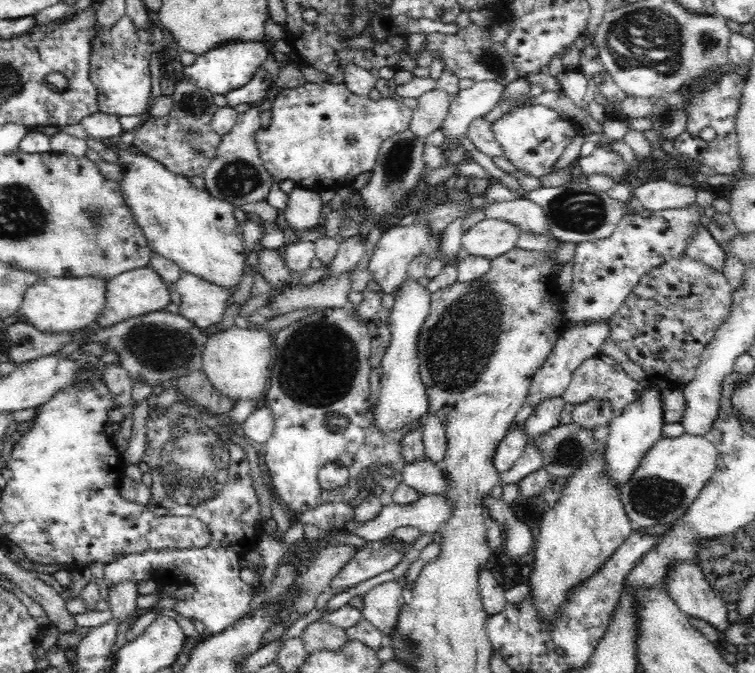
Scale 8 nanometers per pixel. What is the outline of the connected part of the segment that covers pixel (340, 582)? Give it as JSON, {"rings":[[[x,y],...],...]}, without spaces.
{"rings":[[[388,536],[385,539],[377,541],[369,541],[365,546],[359,547],[356,554],[352,556],[352,560],[348,564],[344,564],[344,568],[332,576],[330,580],[330,590],[334,594],[338,594],[352,588],[368,578],[374,578],[381,572],[392,570],[401,558],[404,558],[406,550],[410,546],[402,545],[396,537]]]}

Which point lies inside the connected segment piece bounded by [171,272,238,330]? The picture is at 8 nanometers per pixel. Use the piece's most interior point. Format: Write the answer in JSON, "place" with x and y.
{"place":[203,303]}

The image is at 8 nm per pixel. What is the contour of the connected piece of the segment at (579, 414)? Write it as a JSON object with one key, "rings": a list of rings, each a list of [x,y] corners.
{"rings":[[[598,397],[574,404],[571,414],[575,424],[592,430],[600,424],[610,423],[615,416],[610,400]]]}

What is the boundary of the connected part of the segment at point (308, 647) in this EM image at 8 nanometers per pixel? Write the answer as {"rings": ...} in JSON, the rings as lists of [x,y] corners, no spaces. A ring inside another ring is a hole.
{"rings":[[[318,620],[306,626],[300,638],[308,656],[314,652],[320,652],[320,650],[336,652],[349,640],[347,633],[342,628],[324,620]]]}

